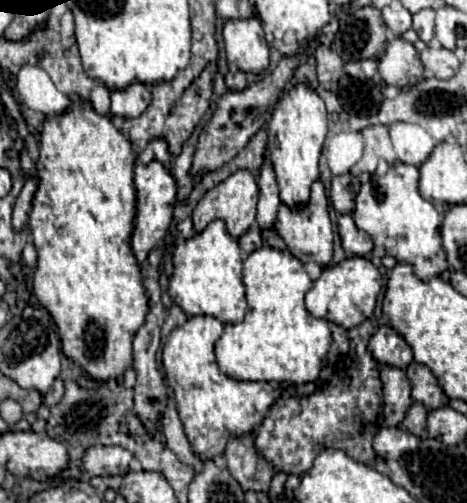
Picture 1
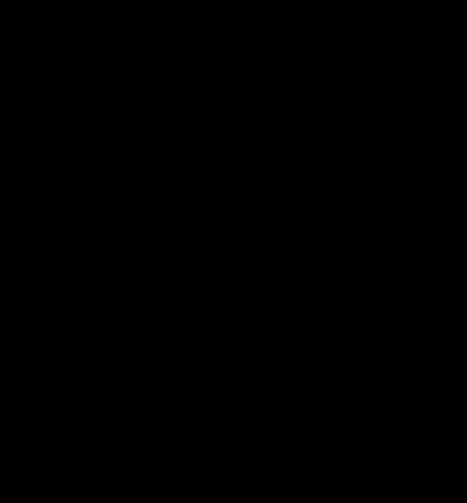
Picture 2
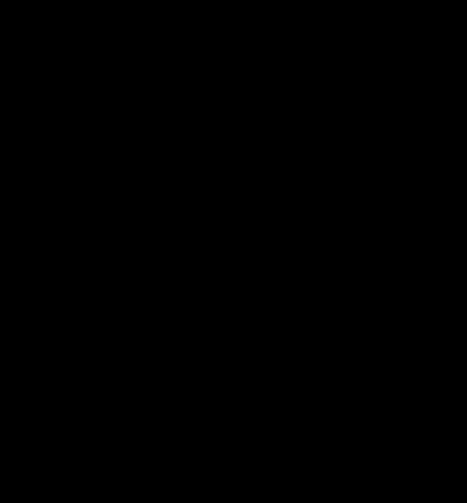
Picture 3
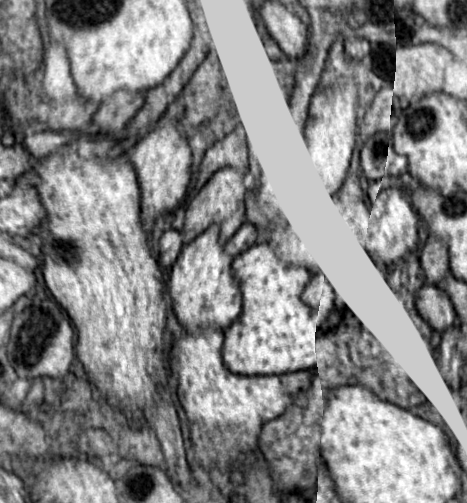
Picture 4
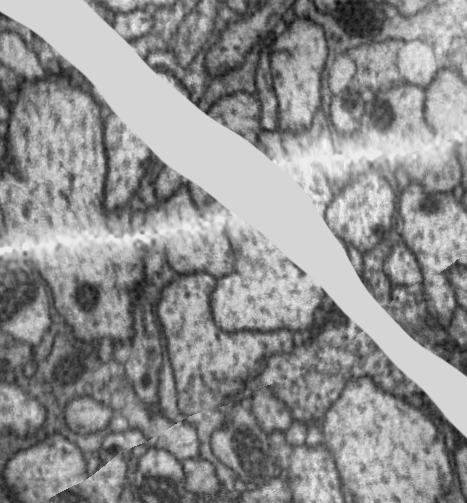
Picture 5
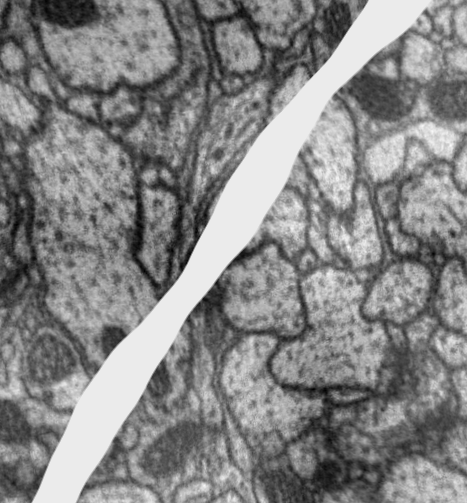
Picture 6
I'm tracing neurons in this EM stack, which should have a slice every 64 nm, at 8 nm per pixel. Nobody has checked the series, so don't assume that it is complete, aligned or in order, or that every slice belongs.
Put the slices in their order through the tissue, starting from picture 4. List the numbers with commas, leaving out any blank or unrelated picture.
4, 5, 1, 6

